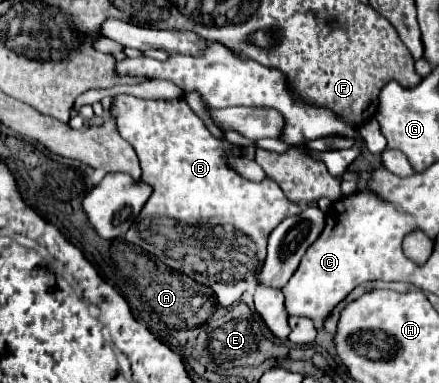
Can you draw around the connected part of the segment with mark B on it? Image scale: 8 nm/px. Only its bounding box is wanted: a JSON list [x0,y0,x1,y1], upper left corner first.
[113,95,301,307]

